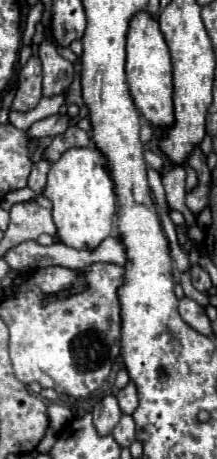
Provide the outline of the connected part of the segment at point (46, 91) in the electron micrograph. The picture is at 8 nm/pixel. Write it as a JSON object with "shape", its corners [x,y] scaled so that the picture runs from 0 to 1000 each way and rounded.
{"shape":[[[207,68],[207,89],[180,102],[180,124],[198,133],[198,207],[244,211],[309,198],[346,159],[336,137],[290,129],[253,98],[235,94],[235,76]]]}

